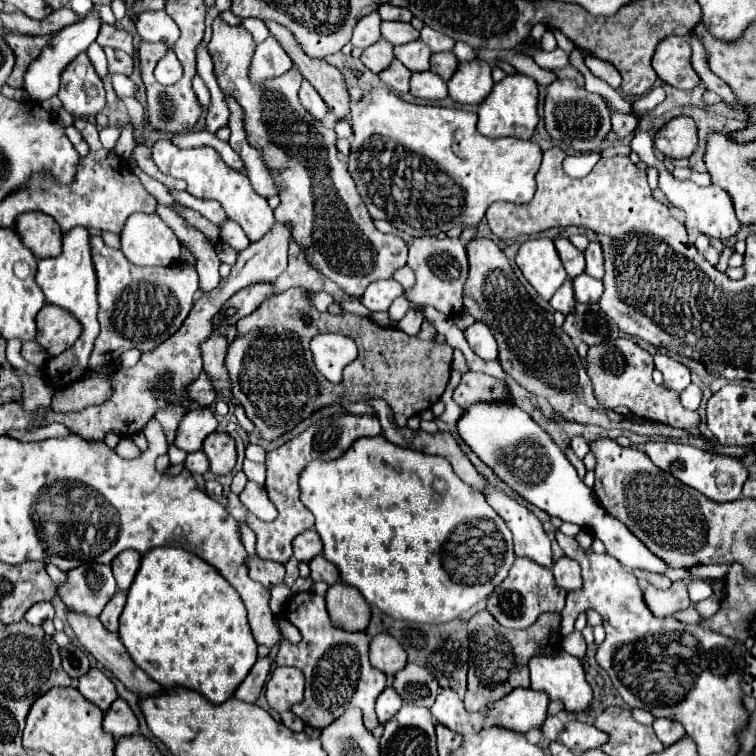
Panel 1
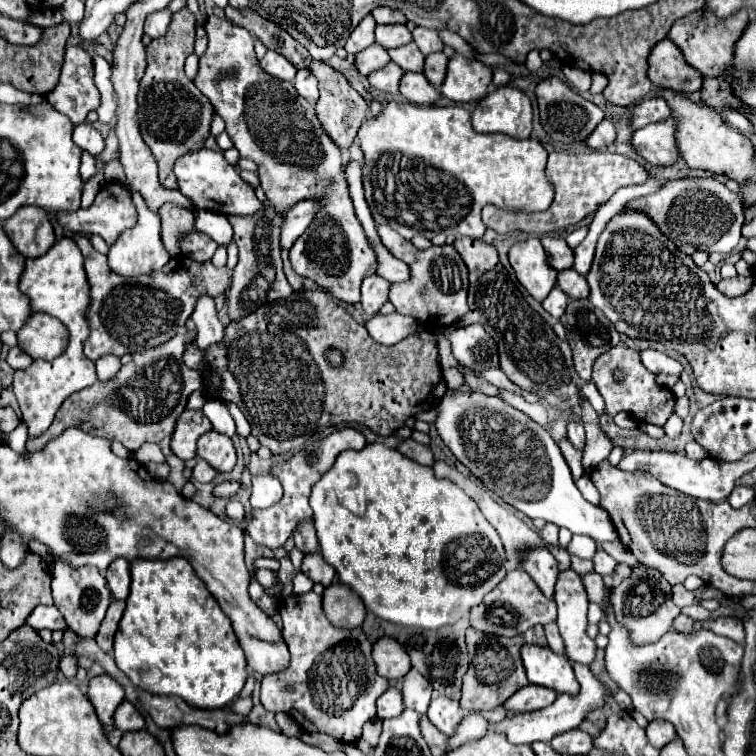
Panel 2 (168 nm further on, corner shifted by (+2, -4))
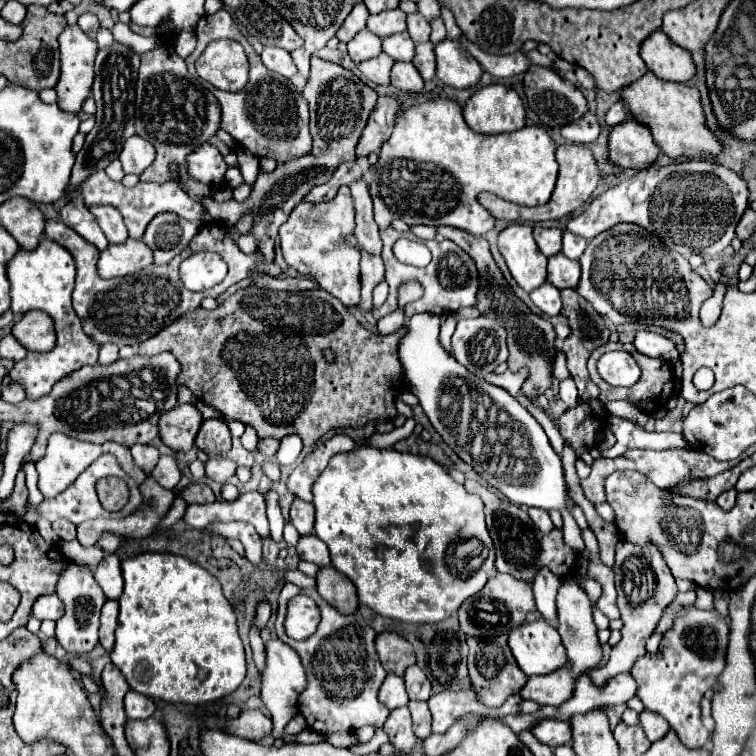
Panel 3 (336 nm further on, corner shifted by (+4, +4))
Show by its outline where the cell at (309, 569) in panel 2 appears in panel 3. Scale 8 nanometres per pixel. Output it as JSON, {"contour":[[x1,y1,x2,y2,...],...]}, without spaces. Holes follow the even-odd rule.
{"contour":[[308,535,308,537,300,537,298,545,296,545,296,553,302,561,310,561,316,563,318,567,328,567,330,565,330,555,328,555,328,547,316,537,316,535]]}

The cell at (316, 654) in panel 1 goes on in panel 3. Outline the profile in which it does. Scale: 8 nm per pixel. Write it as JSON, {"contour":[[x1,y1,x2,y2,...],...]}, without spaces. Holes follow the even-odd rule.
{"contour":[[286,583,278,597,278,621,276,621,278,637,288,643,302,659,308,685,298,697,298,711,304,713,304,717,310,723,310,729,316,729,320,733,326,731,338,731,338,729,360,729,362,725,376,725,382,727,388,717,388,707,380,705,378,701,378,689,386,677,384,667,378,661,376,649,374,649,374,637,376,631,364,621,360,613,354,615,342,615,336,609,332,609,324,599,320,599,316,589,300,589,294,583],[296,595,308,595,316,601,318,609,322,609,322,621,318,625,318,631,310,635,304,641,294,641,284,631,284,619,288,613,288,601],[362,673,362,677,358,677],[342,703,350,703,346,709,342,709]]}

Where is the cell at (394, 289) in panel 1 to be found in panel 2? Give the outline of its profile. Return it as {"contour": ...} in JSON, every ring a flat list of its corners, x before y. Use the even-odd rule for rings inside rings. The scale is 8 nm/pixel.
{"contour":[[372,273,370,277,364,277,362,301,360,301,364,313,376,315,380,307,388,301,388,291,390,291,390,283,384,277,378,277,376,273]]}

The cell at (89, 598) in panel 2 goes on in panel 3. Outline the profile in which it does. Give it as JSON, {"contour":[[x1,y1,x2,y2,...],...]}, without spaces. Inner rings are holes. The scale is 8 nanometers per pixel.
{"contour":[[66,561,66,569,62,571,58,585,56,585,56,595,66,607,66,613,62,619,56,621,56,639,58,643,74,655,84,655,88,653,96,643,98,643,98,619,100,619,100,609,102,603,106,601,104,591,96,583,90,565,80,565,76,561]]}

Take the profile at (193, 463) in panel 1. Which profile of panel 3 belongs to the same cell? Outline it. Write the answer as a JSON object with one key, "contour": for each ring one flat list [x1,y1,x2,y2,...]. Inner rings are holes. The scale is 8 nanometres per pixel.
{"contour":[[218,457,218,459,208,459,204,469,206,469,206,477,210,477,212,481,218,481,218,483,226,483,234,471,236,471,236,463,230,461,230,459,224,459,224,457]]}

